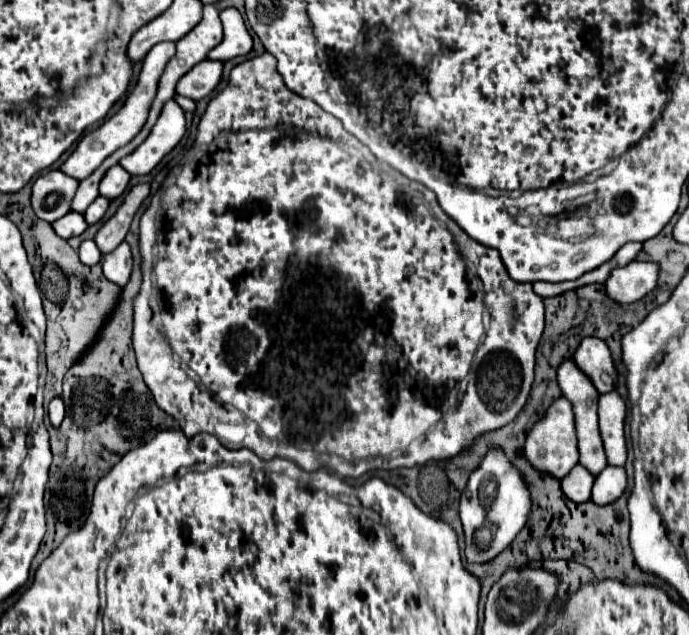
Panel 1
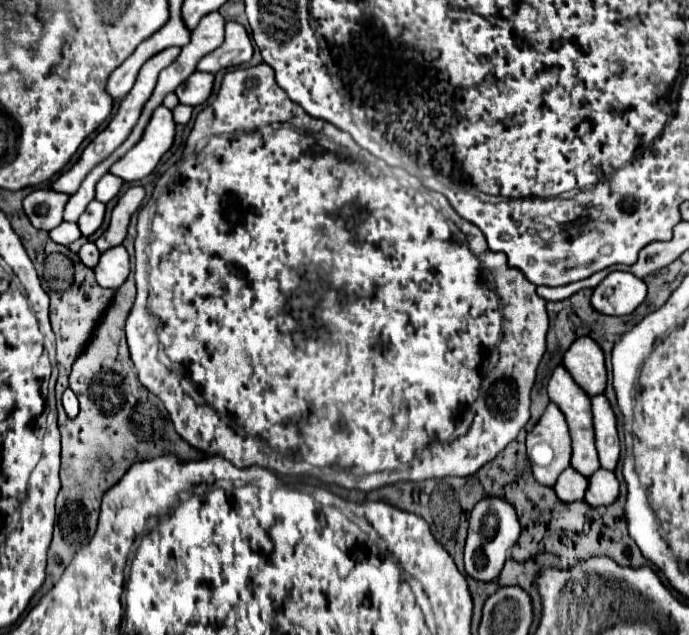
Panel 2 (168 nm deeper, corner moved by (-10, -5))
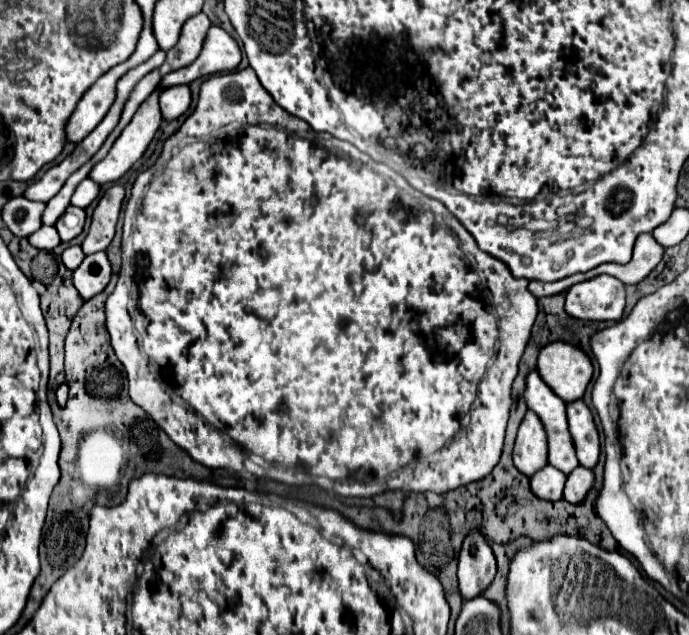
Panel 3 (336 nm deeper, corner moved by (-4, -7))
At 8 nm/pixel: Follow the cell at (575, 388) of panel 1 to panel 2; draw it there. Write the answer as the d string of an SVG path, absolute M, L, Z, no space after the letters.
M556 366L552 370L552 376L548 380L548 398L550 398L550 402L554 402L562 410L566 424L568 424L568 432L572 438L570 466L588 478L594 470L600 468L598 466L598 454L594 450L594 430L590 424L590 398L586 394L582 394L582 390L578 390L578 384L572 382L570 374L566 374L566 370L562 366Z

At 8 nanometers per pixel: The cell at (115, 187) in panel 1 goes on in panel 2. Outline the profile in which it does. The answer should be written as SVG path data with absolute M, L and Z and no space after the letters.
M104 174L104 176L96 182L96 200L106 204L108 200L112 200L112 198L118 194L120 186L122 186L122 178L118 178L118 176L114 176L114 174Z

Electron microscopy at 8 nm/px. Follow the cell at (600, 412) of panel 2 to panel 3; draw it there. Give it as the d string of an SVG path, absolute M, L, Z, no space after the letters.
M584 400L568 404L568 424L580 466L594 468L600 458L600 434L594 424L594 416Z

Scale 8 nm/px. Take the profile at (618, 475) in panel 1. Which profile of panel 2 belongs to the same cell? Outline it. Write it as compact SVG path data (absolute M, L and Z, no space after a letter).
M596 470L588 478L588 488L584 494L584 502L590 506L602 506L602 504L612 504L618 496L618 480L614 472L610 470Z

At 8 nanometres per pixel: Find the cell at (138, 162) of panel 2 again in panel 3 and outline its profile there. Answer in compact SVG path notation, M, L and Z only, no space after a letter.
M154 92L146 102L142 102L142 106L140 106L138 112L134 114L132 122L122 130L120 138L114 142L112 150L108 152L108 156L92 168L90 178L92 178L94 182L98 182L98 184L102 184L102 186L116 182L118 178L122 178L122 176L144 156L146 148L150 146L152 138L156 136L156 132L158 132L158 128L160 128L160 124L162 124L162 112L160 112L160 106L158 106L158 98L160 98L160 92Z

